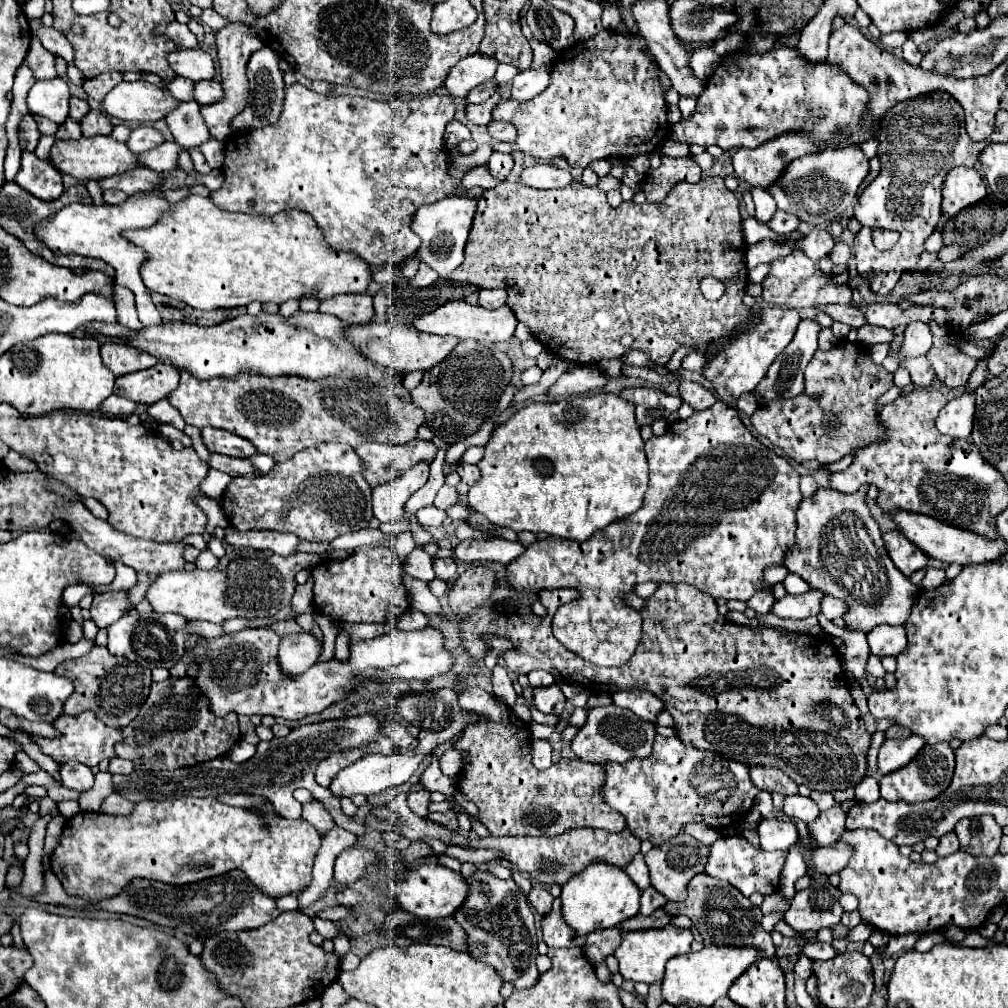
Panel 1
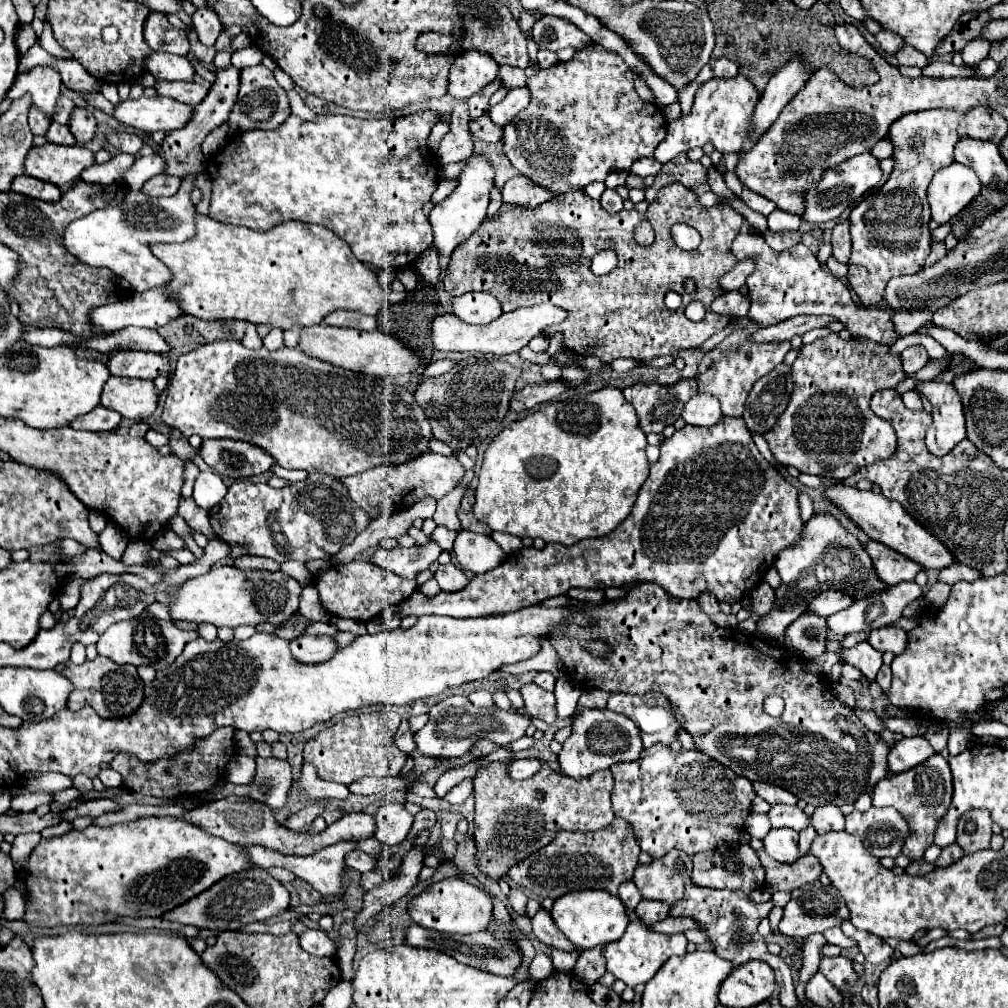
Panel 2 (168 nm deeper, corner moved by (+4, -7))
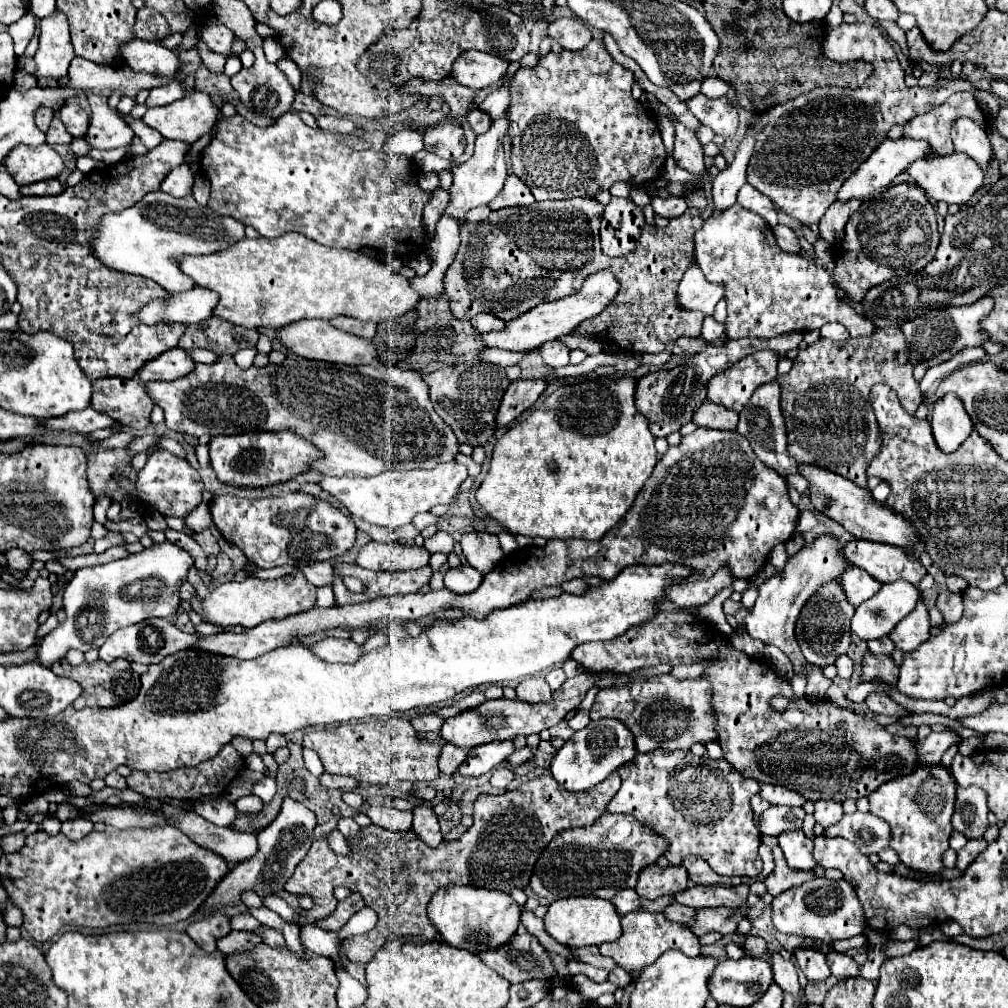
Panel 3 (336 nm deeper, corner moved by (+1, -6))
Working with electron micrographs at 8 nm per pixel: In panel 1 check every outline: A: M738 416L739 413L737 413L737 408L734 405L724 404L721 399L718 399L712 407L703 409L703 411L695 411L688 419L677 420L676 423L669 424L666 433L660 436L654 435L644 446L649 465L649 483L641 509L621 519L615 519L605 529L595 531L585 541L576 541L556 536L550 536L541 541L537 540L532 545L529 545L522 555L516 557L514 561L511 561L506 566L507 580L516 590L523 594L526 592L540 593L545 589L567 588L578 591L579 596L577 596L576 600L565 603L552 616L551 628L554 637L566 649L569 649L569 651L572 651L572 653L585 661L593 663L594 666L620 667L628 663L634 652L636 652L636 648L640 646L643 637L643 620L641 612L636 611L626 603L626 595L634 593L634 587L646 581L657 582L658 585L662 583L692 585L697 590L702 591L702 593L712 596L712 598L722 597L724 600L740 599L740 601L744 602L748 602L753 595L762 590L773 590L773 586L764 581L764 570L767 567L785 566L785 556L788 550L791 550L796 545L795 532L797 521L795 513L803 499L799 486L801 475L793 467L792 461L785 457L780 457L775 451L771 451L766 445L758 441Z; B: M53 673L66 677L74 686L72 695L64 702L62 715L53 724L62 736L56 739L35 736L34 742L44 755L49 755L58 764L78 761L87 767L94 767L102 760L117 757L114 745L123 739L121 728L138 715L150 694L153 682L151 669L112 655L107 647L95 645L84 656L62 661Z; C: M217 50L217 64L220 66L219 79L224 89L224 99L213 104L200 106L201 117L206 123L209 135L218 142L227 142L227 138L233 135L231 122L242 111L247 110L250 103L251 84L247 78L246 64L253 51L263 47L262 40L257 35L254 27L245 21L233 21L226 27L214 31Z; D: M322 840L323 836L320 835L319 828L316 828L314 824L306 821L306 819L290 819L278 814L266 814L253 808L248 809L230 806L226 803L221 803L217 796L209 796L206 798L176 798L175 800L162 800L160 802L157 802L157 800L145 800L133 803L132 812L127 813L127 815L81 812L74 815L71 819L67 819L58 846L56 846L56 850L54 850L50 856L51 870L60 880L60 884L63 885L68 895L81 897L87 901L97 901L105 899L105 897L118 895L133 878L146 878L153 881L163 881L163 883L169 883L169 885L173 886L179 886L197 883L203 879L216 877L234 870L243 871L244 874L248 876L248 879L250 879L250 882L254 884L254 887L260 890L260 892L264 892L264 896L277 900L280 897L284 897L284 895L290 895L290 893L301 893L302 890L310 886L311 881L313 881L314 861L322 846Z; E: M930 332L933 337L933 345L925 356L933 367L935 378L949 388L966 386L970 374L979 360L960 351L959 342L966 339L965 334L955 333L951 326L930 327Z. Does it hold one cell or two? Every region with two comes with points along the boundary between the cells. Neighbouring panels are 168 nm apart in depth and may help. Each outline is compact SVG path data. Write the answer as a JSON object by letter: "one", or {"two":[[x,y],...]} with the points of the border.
{"A":"one","B":{"two":[[62,712],[73,716],[82,710],[90,710],[102,722],[120,728]]},"C":"one","D":"one","E":"one"}

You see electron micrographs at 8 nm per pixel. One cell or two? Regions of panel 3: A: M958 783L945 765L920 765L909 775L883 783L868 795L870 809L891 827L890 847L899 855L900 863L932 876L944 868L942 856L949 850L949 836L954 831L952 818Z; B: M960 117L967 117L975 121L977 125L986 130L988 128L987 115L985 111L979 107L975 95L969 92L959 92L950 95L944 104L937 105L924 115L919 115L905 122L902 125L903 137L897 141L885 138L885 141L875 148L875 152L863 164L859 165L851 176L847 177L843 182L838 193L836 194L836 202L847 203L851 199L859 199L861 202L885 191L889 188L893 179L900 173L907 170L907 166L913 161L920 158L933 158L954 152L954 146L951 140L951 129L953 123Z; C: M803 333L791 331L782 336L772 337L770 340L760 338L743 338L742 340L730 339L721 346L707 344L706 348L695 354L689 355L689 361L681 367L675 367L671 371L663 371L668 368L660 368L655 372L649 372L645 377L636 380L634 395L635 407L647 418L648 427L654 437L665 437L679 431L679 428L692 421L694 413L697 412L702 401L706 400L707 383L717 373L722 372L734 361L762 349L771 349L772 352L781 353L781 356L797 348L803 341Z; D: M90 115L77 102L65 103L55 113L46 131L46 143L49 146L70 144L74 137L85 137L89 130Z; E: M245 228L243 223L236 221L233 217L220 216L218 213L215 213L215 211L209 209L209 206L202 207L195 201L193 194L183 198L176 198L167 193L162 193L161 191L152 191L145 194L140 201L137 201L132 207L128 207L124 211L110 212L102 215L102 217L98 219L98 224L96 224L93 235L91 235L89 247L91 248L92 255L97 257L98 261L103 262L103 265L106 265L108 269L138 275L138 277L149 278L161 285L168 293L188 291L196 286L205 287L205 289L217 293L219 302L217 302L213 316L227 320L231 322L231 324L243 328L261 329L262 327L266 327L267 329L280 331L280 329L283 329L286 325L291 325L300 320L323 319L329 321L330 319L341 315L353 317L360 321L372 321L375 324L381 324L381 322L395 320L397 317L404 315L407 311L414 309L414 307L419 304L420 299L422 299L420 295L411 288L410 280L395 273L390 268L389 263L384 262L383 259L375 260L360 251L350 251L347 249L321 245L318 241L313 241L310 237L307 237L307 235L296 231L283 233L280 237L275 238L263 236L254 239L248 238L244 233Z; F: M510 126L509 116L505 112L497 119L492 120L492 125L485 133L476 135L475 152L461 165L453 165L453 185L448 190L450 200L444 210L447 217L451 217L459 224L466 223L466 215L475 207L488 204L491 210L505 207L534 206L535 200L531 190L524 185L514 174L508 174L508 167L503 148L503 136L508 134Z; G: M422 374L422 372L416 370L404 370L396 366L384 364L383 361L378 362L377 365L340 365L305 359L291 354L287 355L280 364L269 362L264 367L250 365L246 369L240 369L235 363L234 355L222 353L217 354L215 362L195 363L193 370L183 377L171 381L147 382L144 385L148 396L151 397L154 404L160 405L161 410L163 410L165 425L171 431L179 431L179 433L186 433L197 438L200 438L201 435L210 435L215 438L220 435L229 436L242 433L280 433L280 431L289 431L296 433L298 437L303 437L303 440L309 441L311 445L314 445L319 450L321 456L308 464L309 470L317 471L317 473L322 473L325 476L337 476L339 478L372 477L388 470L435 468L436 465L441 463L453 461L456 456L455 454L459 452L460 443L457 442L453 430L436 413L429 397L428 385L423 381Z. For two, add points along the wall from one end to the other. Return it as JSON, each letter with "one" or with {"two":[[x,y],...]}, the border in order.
{"A":"one","B":{"two":[[903,137],[925,140],[928,148],[924,153],[924,157]]},"C":"one","D":{"two":[[57,113],[66,131],[73,138]]},"E":{"two":[[245,237],[218,251],[182,255],[178,259],[178,265],[195,286]]},"F":{"two":[[508,174],[502,189],[487,203]]},"G":"one"}

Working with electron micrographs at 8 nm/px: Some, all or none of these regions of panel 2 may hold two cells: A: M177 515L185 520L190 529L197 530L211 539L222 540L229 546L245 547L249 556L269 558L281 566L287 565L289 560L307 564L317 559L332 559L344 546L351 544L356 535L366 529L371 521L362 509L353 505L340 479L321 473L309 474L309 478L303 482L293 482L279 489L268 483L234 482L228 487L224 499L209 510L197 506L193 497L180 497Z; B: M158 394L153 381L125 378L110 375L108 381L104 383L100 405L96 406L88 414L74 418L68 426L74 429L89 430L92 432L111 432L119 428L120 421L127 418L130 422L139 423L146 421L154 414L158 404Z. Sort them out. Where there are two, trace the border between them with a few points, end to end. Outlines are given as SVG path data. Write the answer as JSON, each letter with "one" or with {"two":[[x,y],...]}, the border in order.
{"A":{"two":[[208,510],[209,523],[217,538]]},"B":{"two":[[100,405],[113,409],[123,417]]}}

